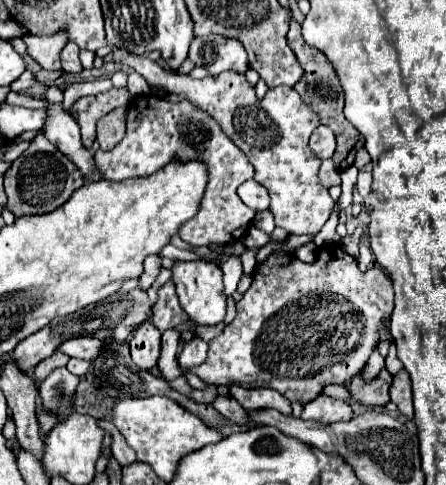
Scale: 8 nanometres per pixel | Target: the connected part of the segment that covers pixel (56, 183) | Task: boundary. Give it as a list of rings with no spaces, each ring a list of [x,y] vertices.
[[[39,132],[29,148],[11,164],[11,168],[5,172],[5,194],[7,194],[7,208],[15,216],[25,214],[47,214],[65,204],[71,194],[81,188],[85,178],[81,178],[81,170],[69,162],[69,158],[61,152],[57,152],[51,142],[45,140],[45,136]]]

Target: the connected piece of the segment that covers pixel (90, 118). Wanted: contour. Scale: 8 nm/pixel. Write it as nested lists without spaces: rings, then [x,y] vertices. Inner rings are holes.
[[[111,88],[109,92],[95,94],[95,96],[83,96],[79,98],[71,110],[81,126],[81,136],[85,142],[85,148],[89,150],[95,140],[95,126],[101,116],[111,112],[113,108],[127,106],[131,102],[131,94],[127,88]]]

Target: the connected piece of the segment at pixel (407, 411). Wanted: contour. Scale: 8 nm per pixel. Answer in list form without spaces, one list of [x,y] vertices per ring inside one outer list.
[[[405,370],[397,372],[393,376],[393,384],[389,388],[389,394],[391,394],[391,402],[397,404],[399,412],[411,420],[413,418],[413,398],[411,398],[411,380],[409,380],[409,374]]]

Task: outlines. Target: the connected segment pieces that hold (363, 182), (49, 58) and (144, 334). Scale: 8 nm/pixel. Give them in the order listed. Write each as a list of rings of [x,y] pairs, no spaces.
[[[361,170],[359,172],[359,178],[357,178],[357,192],[361,194],[361,196],[367,196],[369,192],[371,192],[371,172],[365,172],[365,170]]]
[[[59,30],[57,34],[51,36],[33,36],[33,34],[25,34],[23,42],[29,48],[29,54],[33,60],[37,60],[45,70],[59,70],[59,54],[63,50],[63,46],[69,42],[69,34],[65,34],[65,30]]]
[[[143,322],[133,334],[129,342],[129,350],[133,362],[139,368],[149,370],[157,366],[157,360],[161,356],[161,332],[151,322]]]

